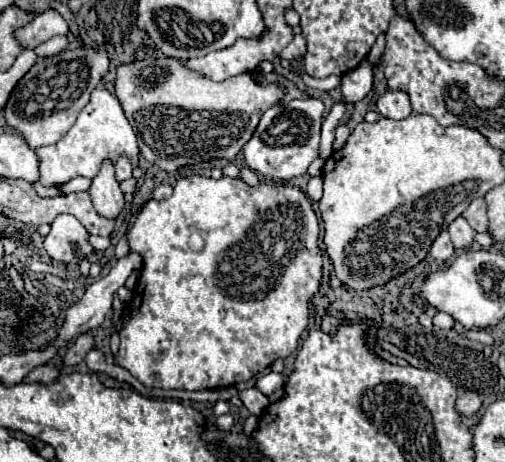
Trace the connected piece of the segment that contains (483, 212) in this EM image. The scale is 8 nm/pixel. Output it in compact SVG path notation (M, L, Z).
M479 197L477 201L473 201L465 211L463 217L469 221L469 225L477 231L477 233L487 233L489 231L489 217L487 217L487 201L483 197Z

